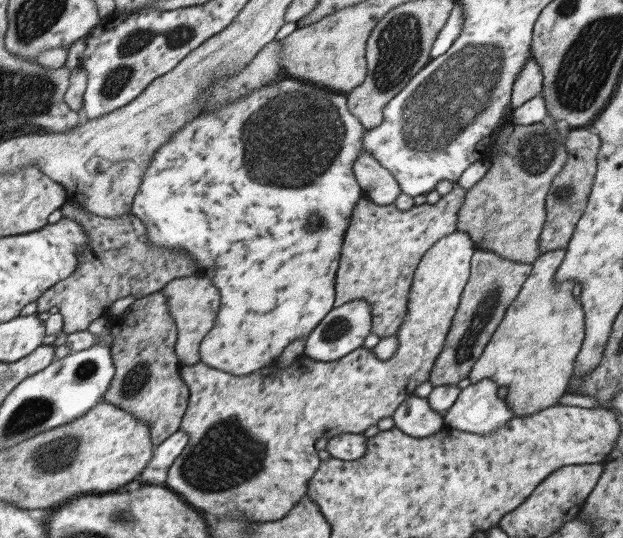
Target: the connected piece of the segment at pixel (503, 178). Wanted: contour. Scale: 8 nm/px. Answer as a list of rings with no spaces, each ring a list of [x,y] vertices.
[[[542,123],[532,125],[516,125],[506,144],[494,146],[488,159],[490,170],[482,180],[469,188],[464,202],[458,211],[458,231],[466,231],[474,242],[474,249],[492,251],[502,258],[533,263],[539,256],[538,236],[546,222],[546,195],[555,177],[566,164],[568,152],[565,148],[565,138],[560,136],[555,128]]]

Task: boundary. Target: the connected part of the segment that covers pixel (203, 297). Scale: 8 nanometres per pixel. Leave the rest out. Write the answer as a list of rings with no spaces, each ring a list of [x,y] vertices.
[[[196,274],[171,280],[161,288],[161,292],[166,296],[168,312],[177,326],[175,353],[180,358],[180,364],[188,366],[200,362],[199,344],[216,323],[221,305],[220,289],[212,283],[210,277]]]

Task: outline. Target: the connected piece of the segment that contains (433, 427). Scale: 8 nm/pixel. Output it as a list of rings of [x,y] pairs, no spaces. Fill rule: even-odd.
[[[415,394],[399,404],[392,417],[396,428],[414,438],[432,436],[446,425],[443,413],[434,411],[427,398]]]

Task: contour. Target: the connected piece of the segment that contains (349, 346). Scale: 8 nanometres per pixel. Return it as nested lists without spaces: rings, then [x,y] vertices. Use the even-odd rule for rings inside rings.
[[[364,299],[352,300],[342,306],[334,307],[315,330],[307,337],[304,354],[312,360],[332,362],[362,347],[366,337],[372,333],[372,307]]]

